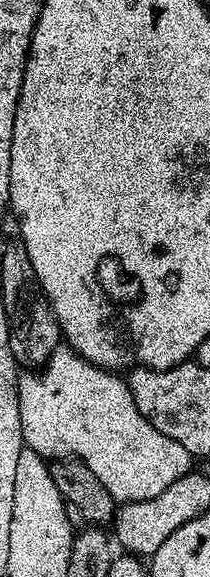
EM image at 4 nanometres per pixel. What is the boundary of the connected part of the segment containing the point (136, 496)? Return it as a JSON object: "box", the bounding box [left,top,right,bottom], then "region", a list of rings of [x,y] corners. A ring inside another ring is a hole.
{"box":[16,346,194,504],"region":[[[61,346],[39,370],[24,370],[16,381],[20,421],[25,445],[43,458],[75,458],[89,468],[106,486],[113,500],[125,504],[152,499],[185,475],[194,464],[186,446],[178,446],[174,438],[166,438],[138,410],[128,381],[115,371],[100,368],[82,359],[72,348]]]}

